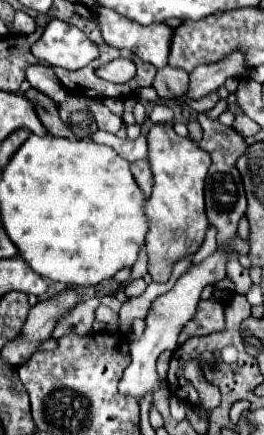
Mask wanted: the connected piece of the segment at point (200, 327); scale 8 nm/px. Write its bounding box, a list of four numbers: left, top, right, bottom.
[178,299,224,345]

